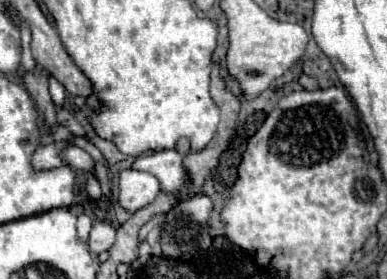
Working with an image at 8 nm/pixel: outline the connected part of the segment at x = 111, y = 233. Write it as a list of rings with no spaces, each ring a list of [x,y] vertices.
[[[95,222],[93,224],[93,230],[89,234],[89,250],[95,252],[95,254],[101,254],[105,250],[109,250],[115,242],[115,228],[107,222]]]

